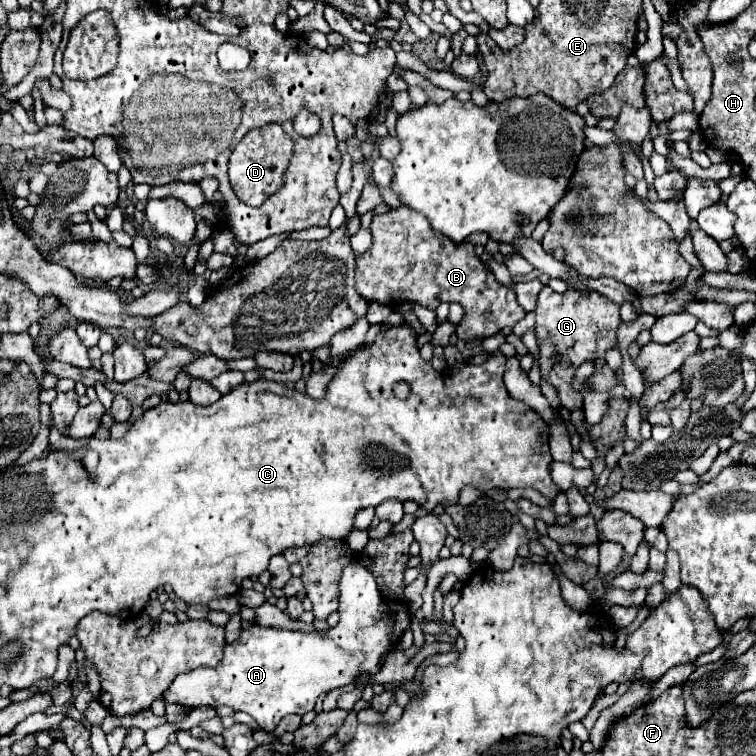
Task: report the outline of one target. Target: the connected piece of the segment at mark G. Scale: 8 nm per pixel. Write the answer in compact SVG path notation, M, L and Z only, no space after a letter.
M546 285L546 287L542 287L542 291L538 293L534 333L536 333L536 341L538 341L538 349L540 349L540 355L538 355L540 373L542 373L542 379L544 379L544 381L548 381L552 387L556 387L558 397L560 397L560 401L564 403L564 407L566 407L568 411L582 407L582 395L580 395L580 391L576 391L576 389L572 387L572 379L574 379L578 367L580 367L584 361L594 361L594 359L604 357L606 351L612 349L612 347L620 347L618 335L616 335L620 323L622 323L622 319L620 319L620 305L608 301L606 297L598 295L596 291L592 291L590 295L580 293L580 291L574 291L574 289L568 289L568 291L564 291L564 293L554 293L554 291Z

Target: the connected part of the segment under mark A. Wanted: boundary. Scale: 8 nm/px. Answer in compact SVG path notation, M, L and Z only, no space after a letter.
M348 565L340 577L338 613L340 613L340 623L326 633L300 633L300 631L288 631L278 627L264 627L258 623L244 629L238 643L234 641L232 645L226 645L224 657L216 669L200 667L190 673L178 675L172 687L164 693L164 701L180 703L186 707L228 705L234 711L244 711L252 715L264 731L272 733L284 715L290 715L290 713L306 715L308 711L312 711L322 693L348 685L360 673L370 673L370 675L378 673L380 655L390 651L398 643L398 639L402 637L404 629L410 623L408 607L402 601L384 599L378 593L374 575L360 565Z

